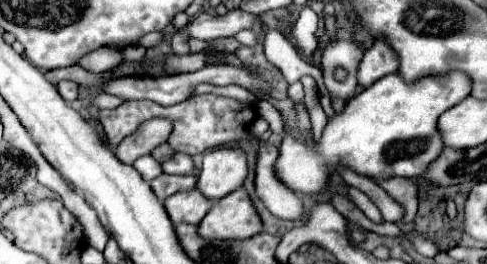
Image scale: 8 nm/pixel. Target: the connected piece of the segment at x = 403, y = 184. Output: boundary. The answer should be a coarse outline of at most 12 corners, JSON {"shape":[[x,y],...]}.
{"shape":[[405,177],[375,181],[399,205],[403,223],[417,213],[417,183]]}

